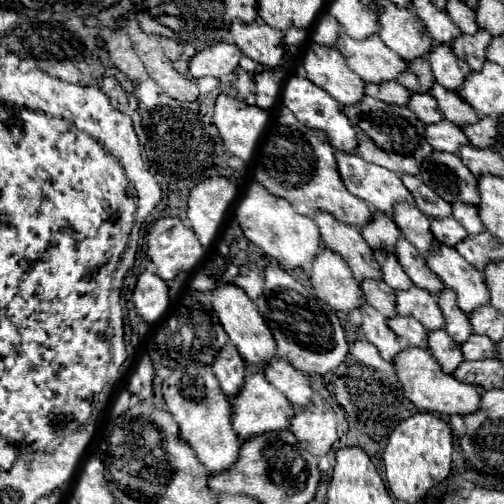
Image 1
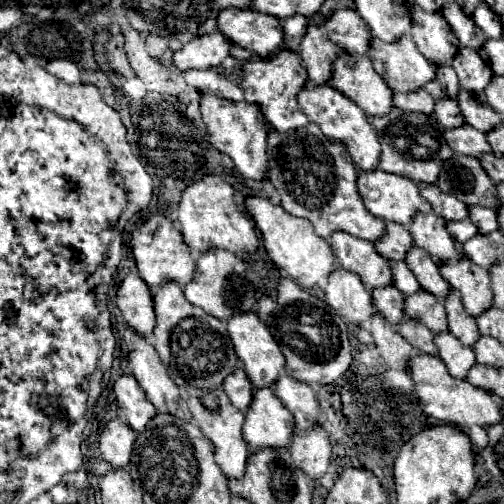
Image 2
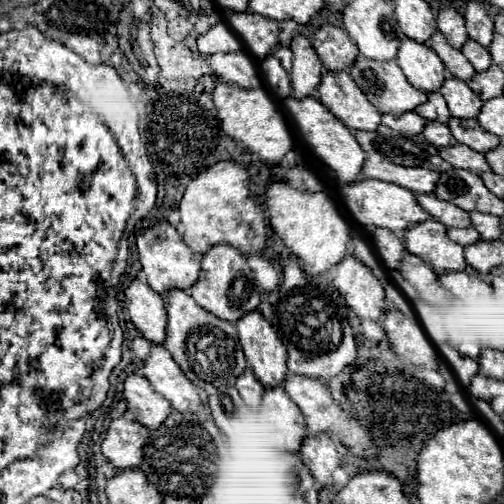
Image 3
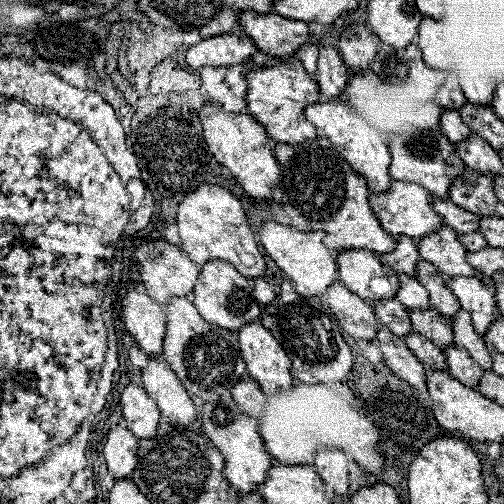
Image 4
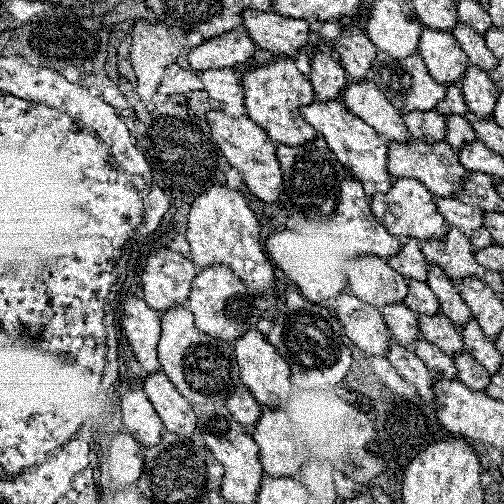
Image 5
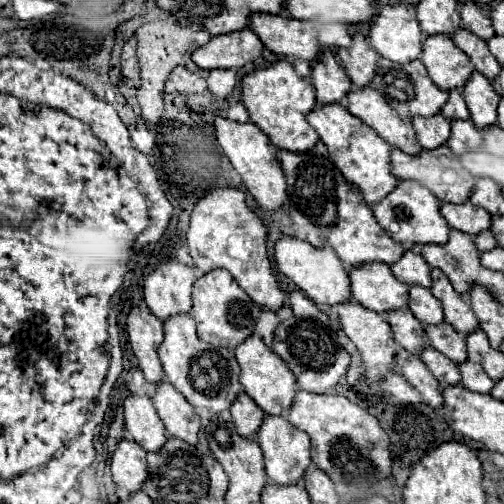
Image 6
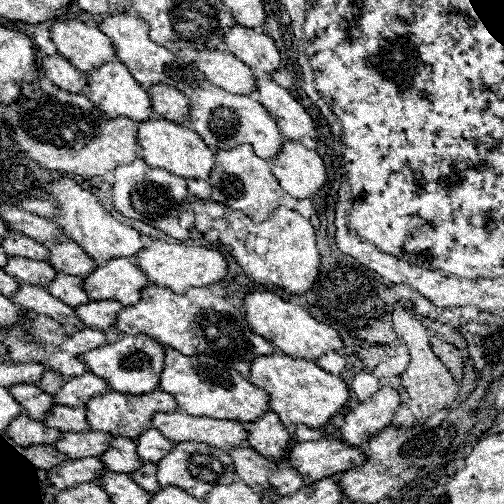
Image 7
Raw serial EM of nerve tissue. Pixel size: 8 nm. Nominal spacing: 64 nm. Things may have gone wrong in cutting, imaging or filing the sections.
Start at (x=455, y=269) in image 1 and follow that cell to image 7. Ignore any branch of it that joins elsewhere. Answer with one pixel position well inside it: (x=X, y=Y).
(x=0, y=312)

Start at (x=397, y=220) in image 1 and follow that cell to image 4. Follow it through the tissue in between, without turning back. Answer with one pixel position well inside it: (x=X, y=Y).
(x=440, y=247)

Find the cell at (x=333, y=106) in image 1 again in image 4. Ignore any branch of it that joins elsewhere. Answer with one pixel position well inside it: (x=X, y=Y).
(x=366, y=148)

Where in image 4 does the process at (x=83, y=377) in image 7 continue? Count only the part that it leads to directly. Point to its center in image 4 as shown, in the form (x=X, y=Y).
(x=463, y=222)

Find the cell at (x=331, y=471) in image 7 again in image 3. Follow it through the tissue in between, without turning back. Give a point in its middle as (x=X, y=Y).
(x=258, y=37)

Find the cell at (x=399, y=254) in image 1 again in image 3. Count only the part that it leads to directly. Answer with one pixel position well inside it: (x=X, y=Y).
(x=420, y=274)

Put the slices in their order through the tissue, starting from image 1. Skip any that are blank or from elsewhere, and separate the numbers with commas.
1, 2, 3, 4, 5, 6, 7

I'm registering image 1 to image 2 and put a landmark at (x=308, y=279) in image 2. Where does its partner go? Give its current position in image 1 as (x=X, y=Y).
(x=296, y=267)

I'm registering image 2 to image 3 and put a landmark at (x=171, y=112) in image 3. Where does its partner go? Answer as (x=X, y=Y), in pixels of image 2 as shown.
(x=162, y=125)

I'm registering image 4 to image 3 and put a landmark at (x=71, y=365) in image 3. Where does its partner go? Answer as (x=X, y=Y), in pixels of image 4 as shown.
(x=69, y=372)

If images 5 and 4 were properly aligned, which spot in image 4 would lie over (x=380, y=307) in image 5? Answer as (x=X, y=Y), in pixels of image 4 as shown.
(x=374, y=306)

